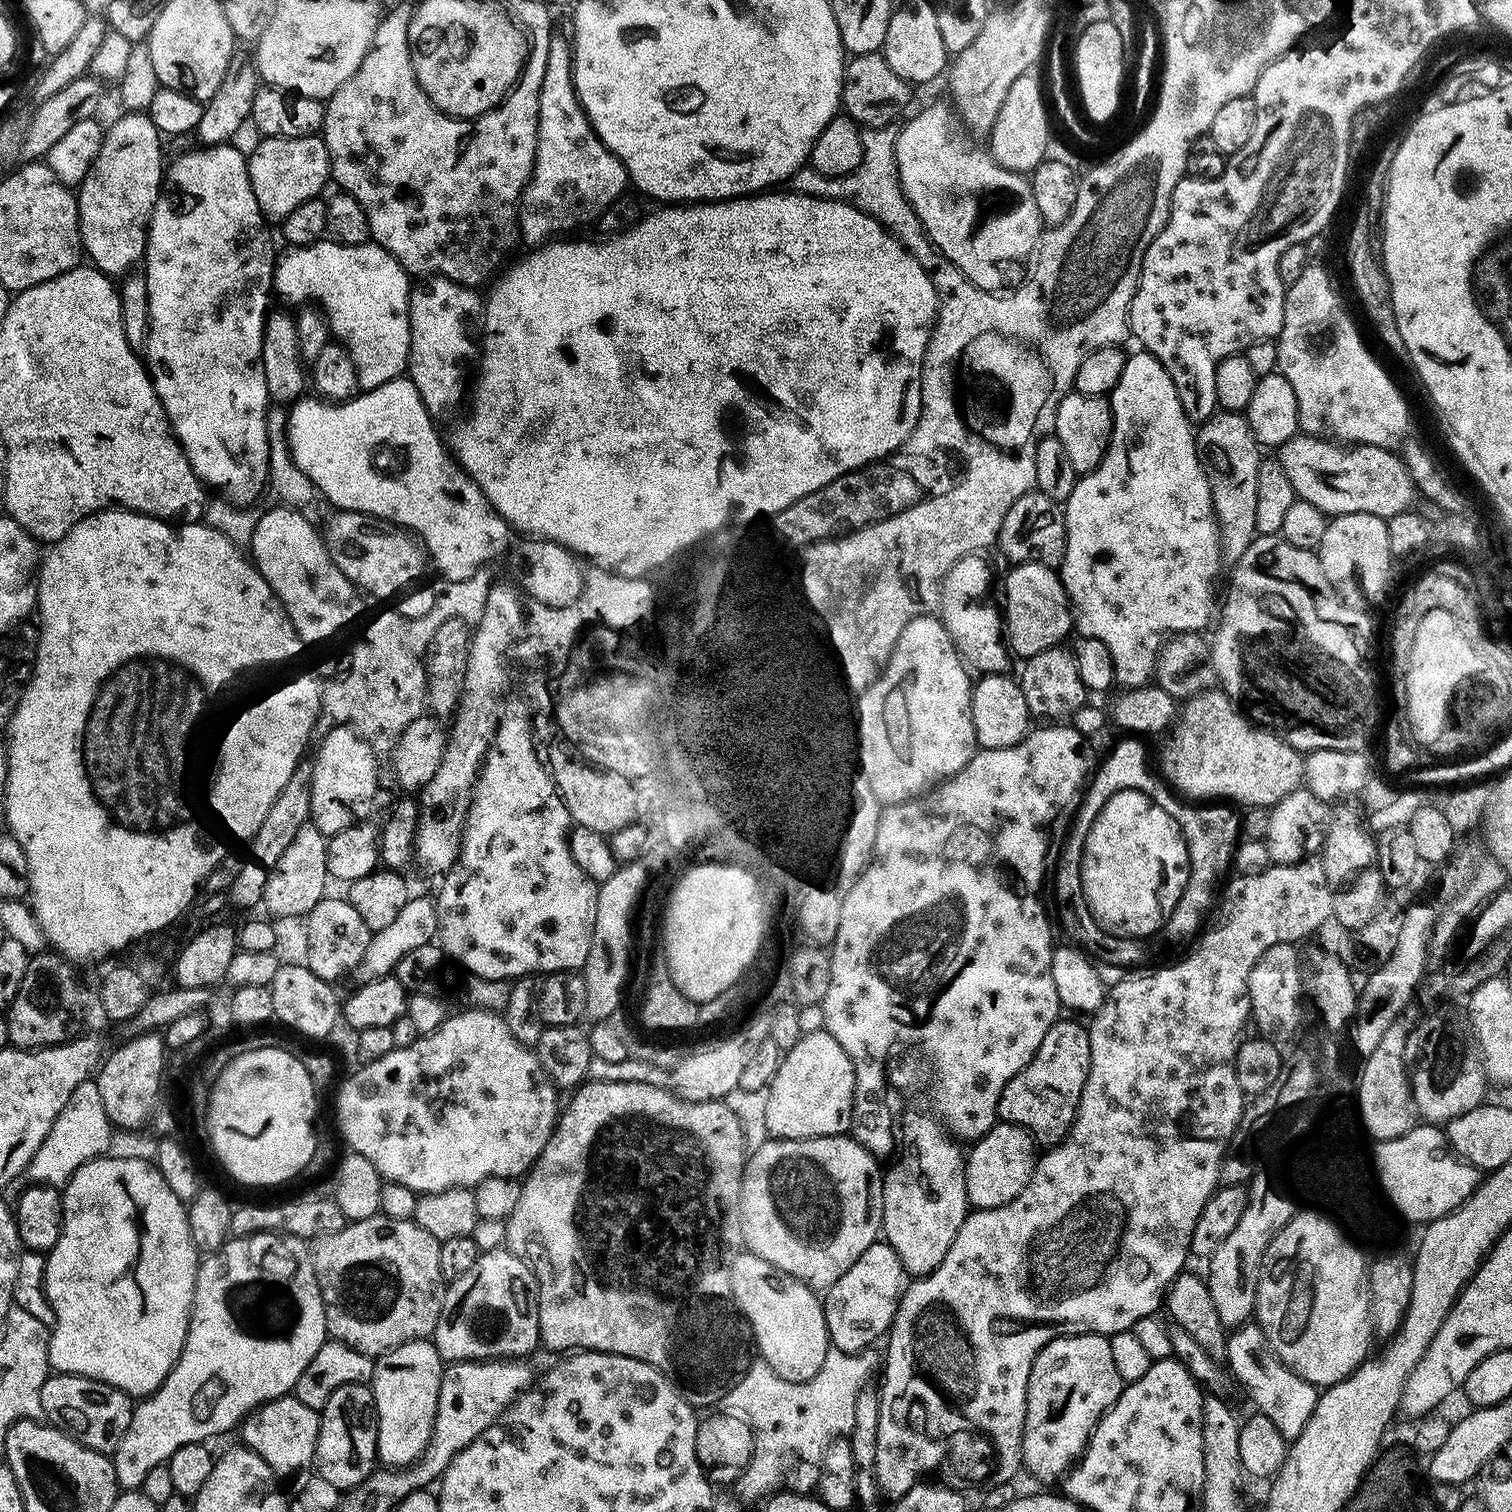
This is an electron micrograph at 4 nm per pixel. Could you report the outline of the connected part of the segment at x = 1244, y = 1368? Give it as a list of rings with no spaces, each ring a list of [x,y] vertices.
[[[1245,1322],[1228,1336],[1226,1368],[1231,1379],[1235,1383],[1237,1380],[1244,1387],[1245,1394],[1252,1399],[1252,1404],[1256,1407],[1253,1409],[1274,1422],[1278,1434],[1282,1434],[1285,1442],[1296,1440],[1298,1434],[1306,1430],[1306,1422],[1310,1422],[1310,1414],[1314,1414],[1318,1389],[1315,1384],[1306,1382],[1306,1378],[1294,1374],[1294,1370],[1280,1361],[1259,1324]]]

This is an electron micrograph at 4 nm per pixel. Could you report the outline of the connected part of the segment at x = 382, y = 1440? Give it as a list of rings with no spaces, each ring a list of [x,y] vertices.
[[[428,1338],[411,1340],[375,1357],[370,1387],[376,1422],[376,1458],[385,1469],[403,1470],[426,1450],[432,1437],[445,1367],[445,1361]]]

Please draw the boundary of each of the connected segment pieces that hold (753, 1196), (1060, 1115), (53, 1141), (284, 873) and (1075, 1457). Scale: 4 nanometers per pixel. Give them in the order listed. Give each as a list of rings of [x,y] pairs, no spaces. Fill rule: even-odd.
[[[851,1135],[815,1136],[809,1140],[769,1138],[744,1165],[740,1213],[744,1248],[766,1258],[778,1270],[798,1278],[813,1290],[826,1290],[866,1250],[877,1243],[884,1227],[884,1177],[877,1157]]]
[[[1064,1019],[1052,1023],[1032,1061],[1006,1082],[996,1110],[1003,1123],[1022,1126],[1040,1146],[1055,1146],[1067,1136],[1082,1098],[1082,1086],[1086,1086],[1090,1074],[1088,1029],[1076,1020]]]
[[[95,1079],[83,1080],[78,1090],[72,1092],[68,1105],[58,1114],[50,1134],[38,1146],[34,1158],[28,1164],[27,1179],[34,1184],[54,1184],[63,1186],[68,1179],[86,1162],[95,1160],[109,1151],[113,1125],[102,1106],[102,1094],[98,1094]]]
[[[309,822],[302,825],[298,834],[294,834],[294,842],[286,846],[282,858],[274,867],[269,869],[264,891],[263,907],[273,917],[284,915],[307,915],[319,900],[325,897],[326,882],[329,874],[326,866],[326,854],[328,853],[328,837],[321,834],[315,824]]]
[[[1069,1334],[1057,1336],[1040,1351],[1032,1361],[1028,1389],[1026,1390],[1026,1412],[1024,1433],[1020,1443],[1020,1459],[1023,1467],[1040,1480],[1059,1481],[1084,1455],[1088,1440],[1096,1429],[1096,1423],[1120,1397],[1122,1381],[1110,1355],[1107,1336],[1099,1334]]]

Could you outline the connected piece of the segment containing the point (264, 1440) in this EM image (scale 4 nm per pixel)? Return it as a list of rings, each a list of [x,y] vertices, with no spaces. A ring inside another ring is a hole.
[[[294,1394],[279,1396],[244,1417],[238,1433],[243,1447],[251,1448],[270,1466],[273,1476],[304,1476],[313,1471],[316,1462],[316,1443],[320,1429],[320,1413],[310,1406],[302,1406]]]

